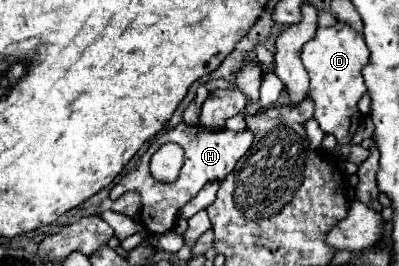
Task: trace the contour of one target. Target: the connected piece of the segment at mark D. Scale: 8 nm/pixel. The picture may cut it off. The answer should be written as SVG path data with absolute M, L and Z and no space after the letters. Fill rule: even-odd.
M336 21L332 27L320 27L302 49L302 63L310 75L308 97L314 99L314 119L320 123L324 133L332 133L338 139L338 145L344 145L352 139L358 129L360 111L358 101L366 93L362 67L368 63L368 49L364 37L350 25Z

